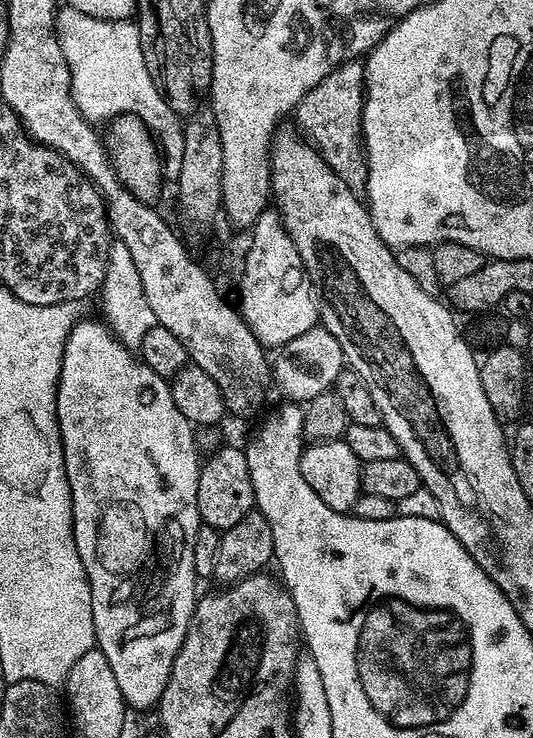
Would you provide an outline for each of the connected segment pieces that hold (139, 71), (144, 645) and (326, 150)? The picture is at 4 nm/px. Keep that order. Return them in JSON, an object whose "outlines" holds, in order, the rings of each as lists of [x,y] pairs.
{"outlines":[[[[78,16],[76,30],[80,30],[80,34],[84,36],[84,50],[88,56],[86,62],[94,76],[92,90],[90,84],[86,86],[82,78],[82,82],[78,84],[78,92],[72,92],[76,108],[86,119],[90,122],[112,122],[121,116],[135,116],[145,122],[173,119],[172,108],[154,86],[150,70],[146,70],[146,58],[142,58],[140,31],[135,22],[131,19],[103,20],[93,16]]],[[[77,319],[73,324],[70,334],[64,343],[64,357],[62,358],[62,370],[60,371],[60,381],[56,387],[56,417],[58,418],[58,426],[60,427],[60,437],[62,438],[62,450],[64,451],[64,465],[66,466],[66,478],[70,482],[70,494],[72,495],[72,525],[74,526],[74,542],[78,546],[78,558],[82,558],[82,566],[86,570],[86,578],[90,582],[90,602],[92,603],[92,613],[94,614],[94,630],[96,631],[95,647],[100,649],[102,654],[106,654],[106,662],[110,662],[110,670],[114,670],[114,678],[118,681],[118,690],[122,690],[124,695],[124,703],[129,709],[144,710],[140,708],[155,709],[160,702],[162,690],[166,688],[166,682],[170,678],[170,670],[174,664],[174,658],[178,654],[178,650],[182,646],[182,642],[186,638],[186,630],[190,618],[196,609],[198,599],[198,591],[196,592],[196,584],[198,585],[198,577],[194,570],[194,538],[198,534],[202,523],[198,514],[198,478],[200,477],[200,465],[202,463],[202,455],[196,449],[196,432],[197,429],[186,418],[186,414],[182,414],[182,410],[178,410],[178,405],[174,403],[174,394],[172,393],[171,383],[165,377],[158,375],[154,370],[150,370],[150,366],[144,364],[143,359],[135,351],[132,351],[119,340],[112,332],[108,324],[103,319],[84,320]]],[[[346,60],[339,64],[325,80],[318,82],[318,86],[309,90],[294,109],[297,124],[295,127],[302,133],[303,139],[316,149],[317,154],[326,162],[326,166],[330,166],[330,170],[334,170],[334,174],[338,174],[338,178],[342,178],[342,182],[346,182],[346,186],[350,186],[350,190],[357,194],[363,193],[368,186],[368,162],[364,159],[360,131],[360,116],[363,113],[364,66],[360,60]]]]}

